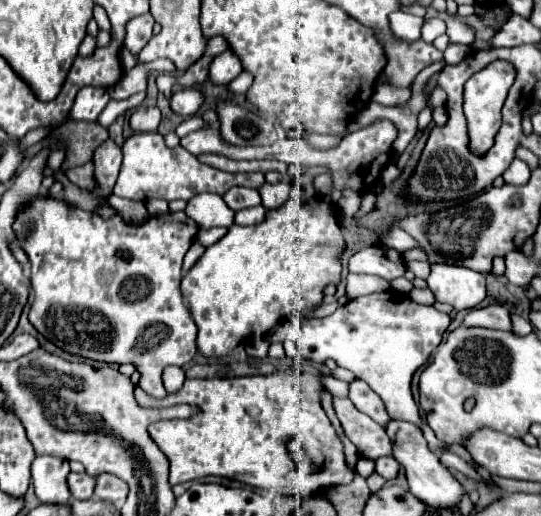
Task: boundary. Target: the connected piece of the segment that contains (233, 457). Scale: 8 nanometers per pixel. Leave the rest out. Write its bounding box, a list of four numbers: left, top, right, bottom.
[135,364,355,496]

